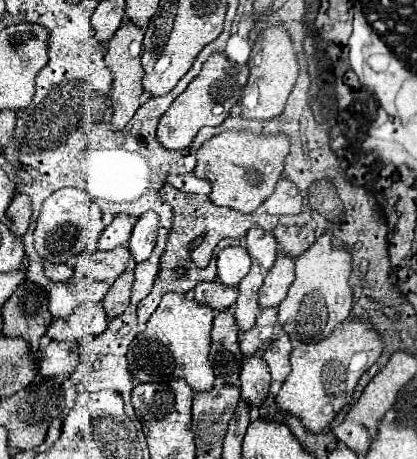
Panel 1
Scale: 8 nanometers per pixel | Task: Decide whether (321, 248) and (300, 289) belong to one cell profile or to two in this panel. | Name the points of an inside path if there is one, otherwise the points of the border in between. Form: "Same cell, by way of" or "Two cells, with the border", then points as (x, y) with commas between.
Same cell, by way of (310, 269)

